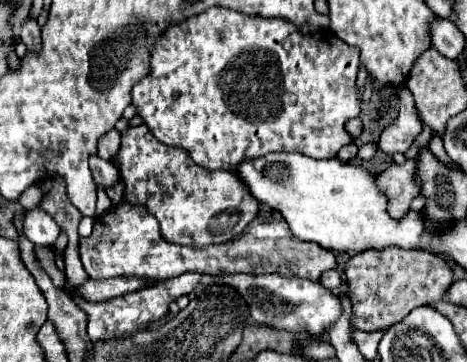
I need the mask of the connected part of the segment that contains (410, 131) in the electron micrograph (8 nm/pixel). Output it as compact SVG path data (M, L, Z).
M404 87L398 93L400 109L396 119L384 127L378 139L378 147L392 155L392 153L406 153L412 145L412 141L422 133L422 119L418 115L418 109L414 107L414 97L408 87Z

